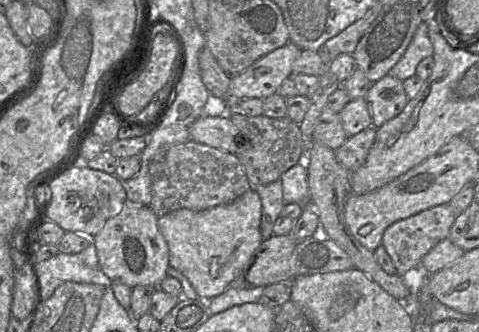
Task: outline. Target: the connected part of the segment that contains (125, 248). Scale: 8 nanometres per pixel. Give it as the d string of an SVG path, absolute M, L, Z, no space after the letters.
M126 200L119 214L109 218L94 236L98 263L113 283L131 288L138 285L158 285L167 276L169 250L158 228L158 217L145 205Z

